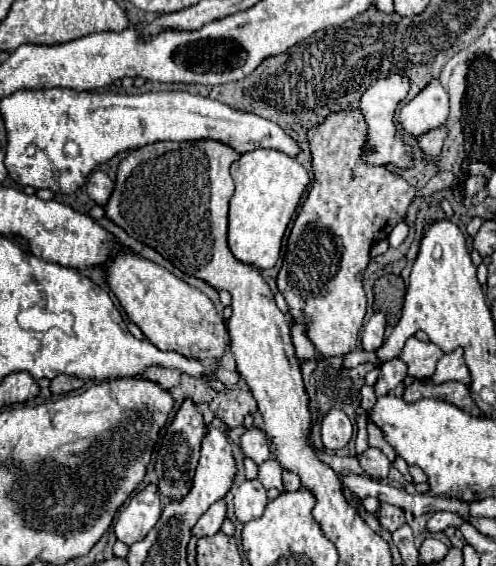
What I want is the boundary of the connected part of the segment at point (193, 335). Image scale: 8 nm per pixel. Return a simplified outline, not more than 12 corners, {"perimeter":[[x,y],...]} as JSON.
{"perimeter":[[132,252],[106,264],[128,318],[160,350],[220,360],[206,294]]}

